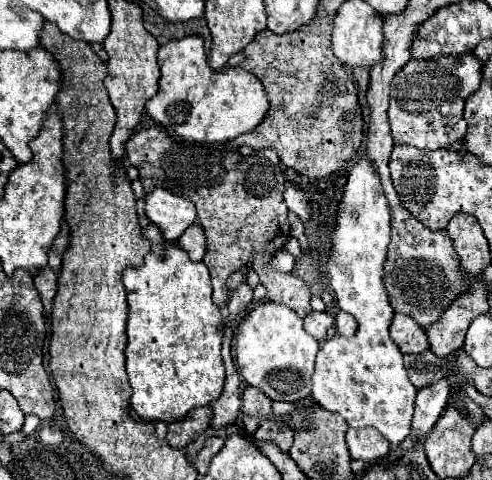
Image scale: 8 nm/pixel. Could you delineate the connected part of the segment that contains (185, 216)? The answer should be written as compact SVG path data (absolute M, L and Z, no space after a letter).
M154 188L146 194L146 216L160 228L166 242L176 242L182 232L194 224L196 208L182 196L176 196L164 188Z

